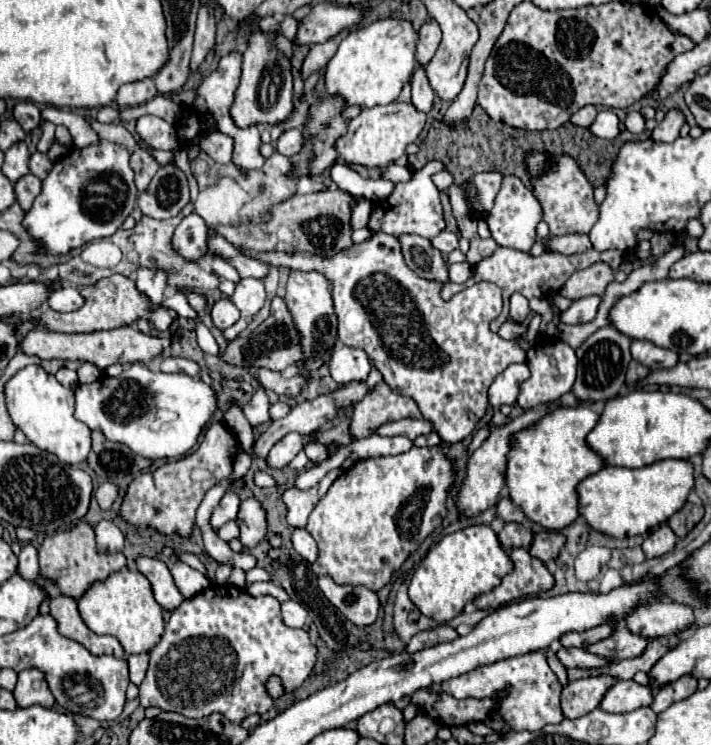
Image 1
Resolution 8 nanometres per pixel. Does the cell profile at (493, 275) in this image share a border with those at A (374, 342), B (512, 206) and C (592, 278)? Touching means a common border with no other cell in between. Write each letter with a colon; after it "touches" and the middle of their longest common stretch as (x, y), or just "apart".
A: touches (473, 285)
B: touches (513, 248)
C: touches (590, 264)

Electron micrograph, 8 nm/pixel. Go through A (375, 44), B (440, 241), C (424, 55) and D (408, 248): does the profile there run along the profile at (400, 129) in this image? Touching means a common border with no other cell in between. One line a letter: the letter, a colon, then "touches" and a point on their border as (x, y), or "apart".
A: touches (378, 104)
B: apart
C: apart
D: apart

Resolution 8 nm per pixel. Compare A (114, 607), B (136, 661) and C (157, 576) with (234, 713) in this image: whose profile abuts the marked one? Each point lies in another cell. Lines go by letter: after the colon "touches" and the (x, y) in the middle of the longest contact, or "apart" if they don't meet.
A: touches (160, 638)
B: touches (146, 669)
C: touches (178, 605)

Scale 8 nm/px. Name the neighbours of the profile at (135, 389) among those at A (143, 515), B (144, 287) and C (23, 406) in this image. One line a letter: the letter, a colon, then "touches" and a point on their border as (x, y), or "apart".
A: touches (203, 430)
B: apart
C: touches (75, 415)

